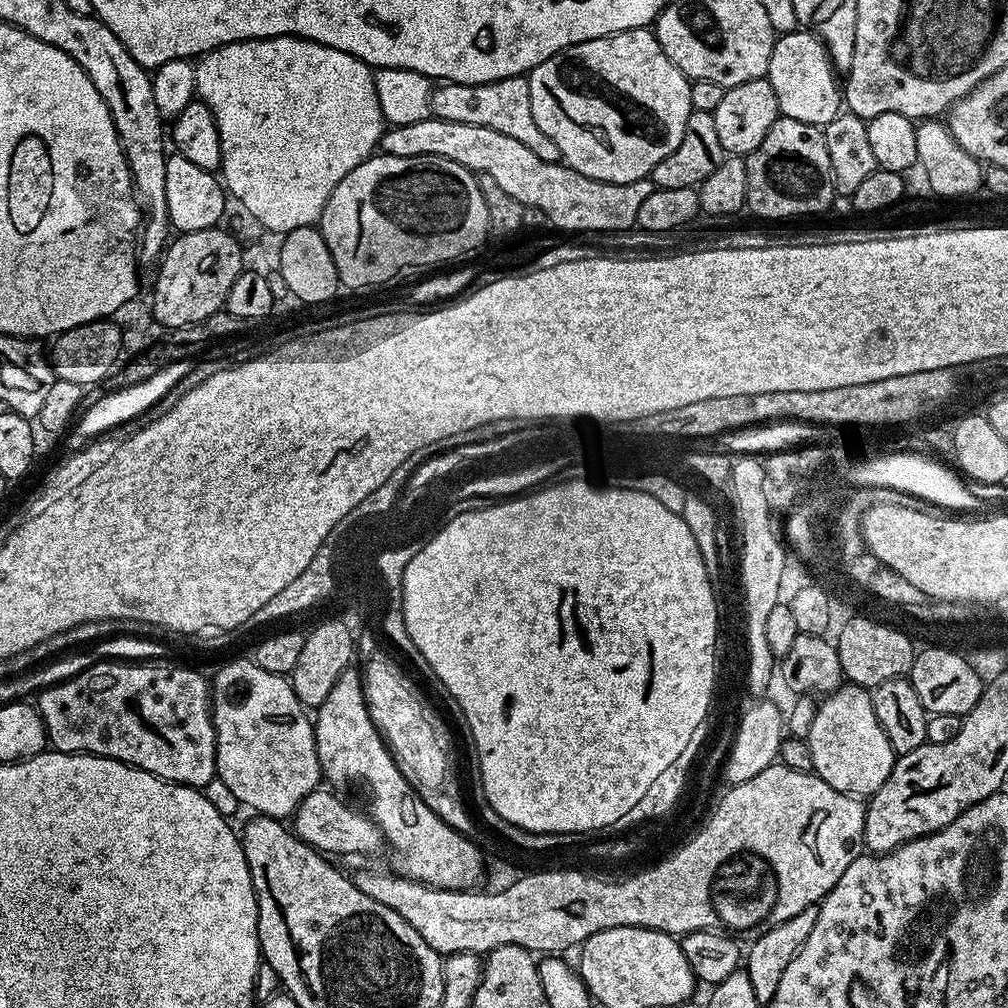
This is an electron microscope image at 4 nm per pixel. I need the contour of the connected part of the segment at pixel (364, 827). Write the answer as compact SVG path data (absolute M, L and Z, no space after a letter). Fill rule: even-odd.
M327 787L315 788L296 807L294 813L294 831L296 836L306 842L311 848L321 854L332 856L364 856L367 852L376 852L385 843L380 827L372 820L371 816L351 808L344 800L339 800ZM329 852L329 853L328 853ZM332 855L332 856L331 856Z

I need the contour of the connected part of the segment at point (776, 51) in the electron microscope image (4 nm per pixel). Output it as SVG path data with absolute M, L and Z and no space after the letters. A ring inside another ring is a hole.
M807 30L777 35L776 44L770 54L766 79L770 86L774 86L781 116L823 126L842 111L842 88L838 80L836 84L838 73L832 66L824 43Z

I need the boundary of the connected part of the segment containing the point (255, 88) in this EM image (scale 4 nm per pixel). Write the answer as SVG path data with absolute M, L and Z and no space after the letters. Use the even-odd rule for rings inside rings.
M271 36L265 40L243 40L237 44L227 44L215 48L213 52L206 52L199 57L196 69L196 94L199 99L214 114L214 122L218 126L218 138L222 142L222 158L219 171L222 173L222 183L227 195L232 196L257 220L261 229L287 234L299 228L310 228L320 223L320 216L324 212L330 194L358 166L377 151L380 137L386 131L386 121L382 114L382 106L378 106L376 93L376 77L373 69L358 58L346 54L342 50L334 50L325 44L313 40L303 40L301 36Z

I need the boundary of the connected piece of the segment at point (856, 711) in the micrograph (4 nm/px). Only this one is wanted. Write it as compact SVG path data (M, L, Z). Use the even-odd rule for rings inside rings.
M845 683L819 701L814 726L810 726L806 739L810 746L812 772L834 786L834 790L857 798L872 797L882 782L890 778L890 770L898 759L878 718L874 718L871 691L856 684Z

